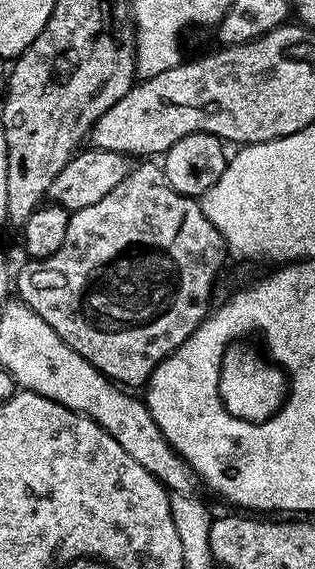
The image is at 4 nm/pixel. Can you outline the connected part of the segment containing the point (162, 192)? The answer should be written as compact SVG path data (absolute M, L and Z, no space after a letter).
M142 160L139 162L142 163L139 166L137 163L131 169L130 174L124 176L124 180L120 180L120 184L116 184L116 188L112 188L112 192L108 192L108 196L104 196L104 200L100 200L100 204L92 204L92 208L80 208L71 213L68 236L64 240L60 252L52 252L52 256L47 258L27 261L27 266L19 274L17 271L16 274L16 294L22 303L28 308L32 308L32 312L36 312L36 316L40 316L40 320L44 320L44 324L48 324L48 328L52 328L52 332L56 332L64 340L64 344L68 344L76 352L80 352L80 356L84 356L84 360L91 362L111 382L117 382L126 388L134 388L130 386L145 387L156 367L173 350L180 348L180 344L184 344L184 340L188 340L188 336L192 336L192 332L208 313L206 301L209 300L210 293L214 290L214 281L217 280L222 265L225 264L226 258L228 259L226 241L222 239L220 232L216 232L216 228L208 220L208 216L204 216L199 199L189 198L176 192L168 184L166 173L162 171L162 167L157 161Z

